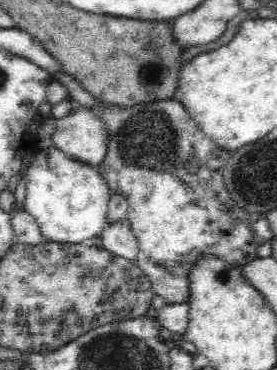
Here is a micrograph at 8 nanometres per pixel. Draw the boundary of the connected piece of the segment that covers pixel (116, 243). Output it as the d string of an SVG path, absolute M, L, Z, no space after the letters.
M126 219L114 224L106 224L101 230L103 249L110 251L118 258L124 258L129 262L137 262L139 254L139 242L132 234L132 229Z

